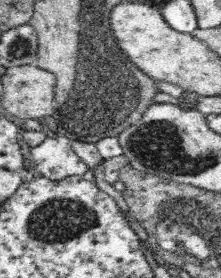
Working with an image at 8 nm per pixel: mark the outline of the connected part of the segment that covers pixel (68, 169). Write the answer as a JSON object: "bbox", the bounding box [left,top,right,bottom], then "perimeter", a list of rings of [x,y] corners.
{"bbox":[30,135,89,180],"perimeter":[[[55,135],[30,148],[34,174],[49,180],[59,180],[68,176],[88,176],[89,167],[72,150],[71,140],[66,136]]]}

